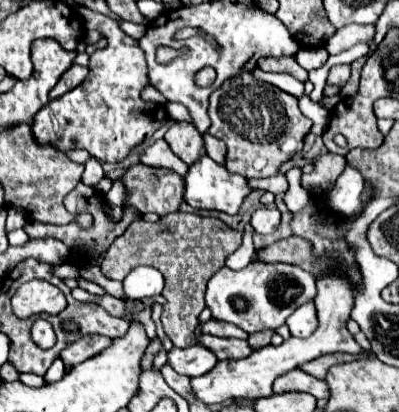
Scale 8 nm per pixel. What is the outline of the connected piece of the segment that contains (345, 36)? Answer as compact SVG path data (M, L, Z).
M355 23L347 25L329 39L329 55L337 55L343 49L349 49L359 41L369 43L373 35L375 35L375 25L355 25Z

